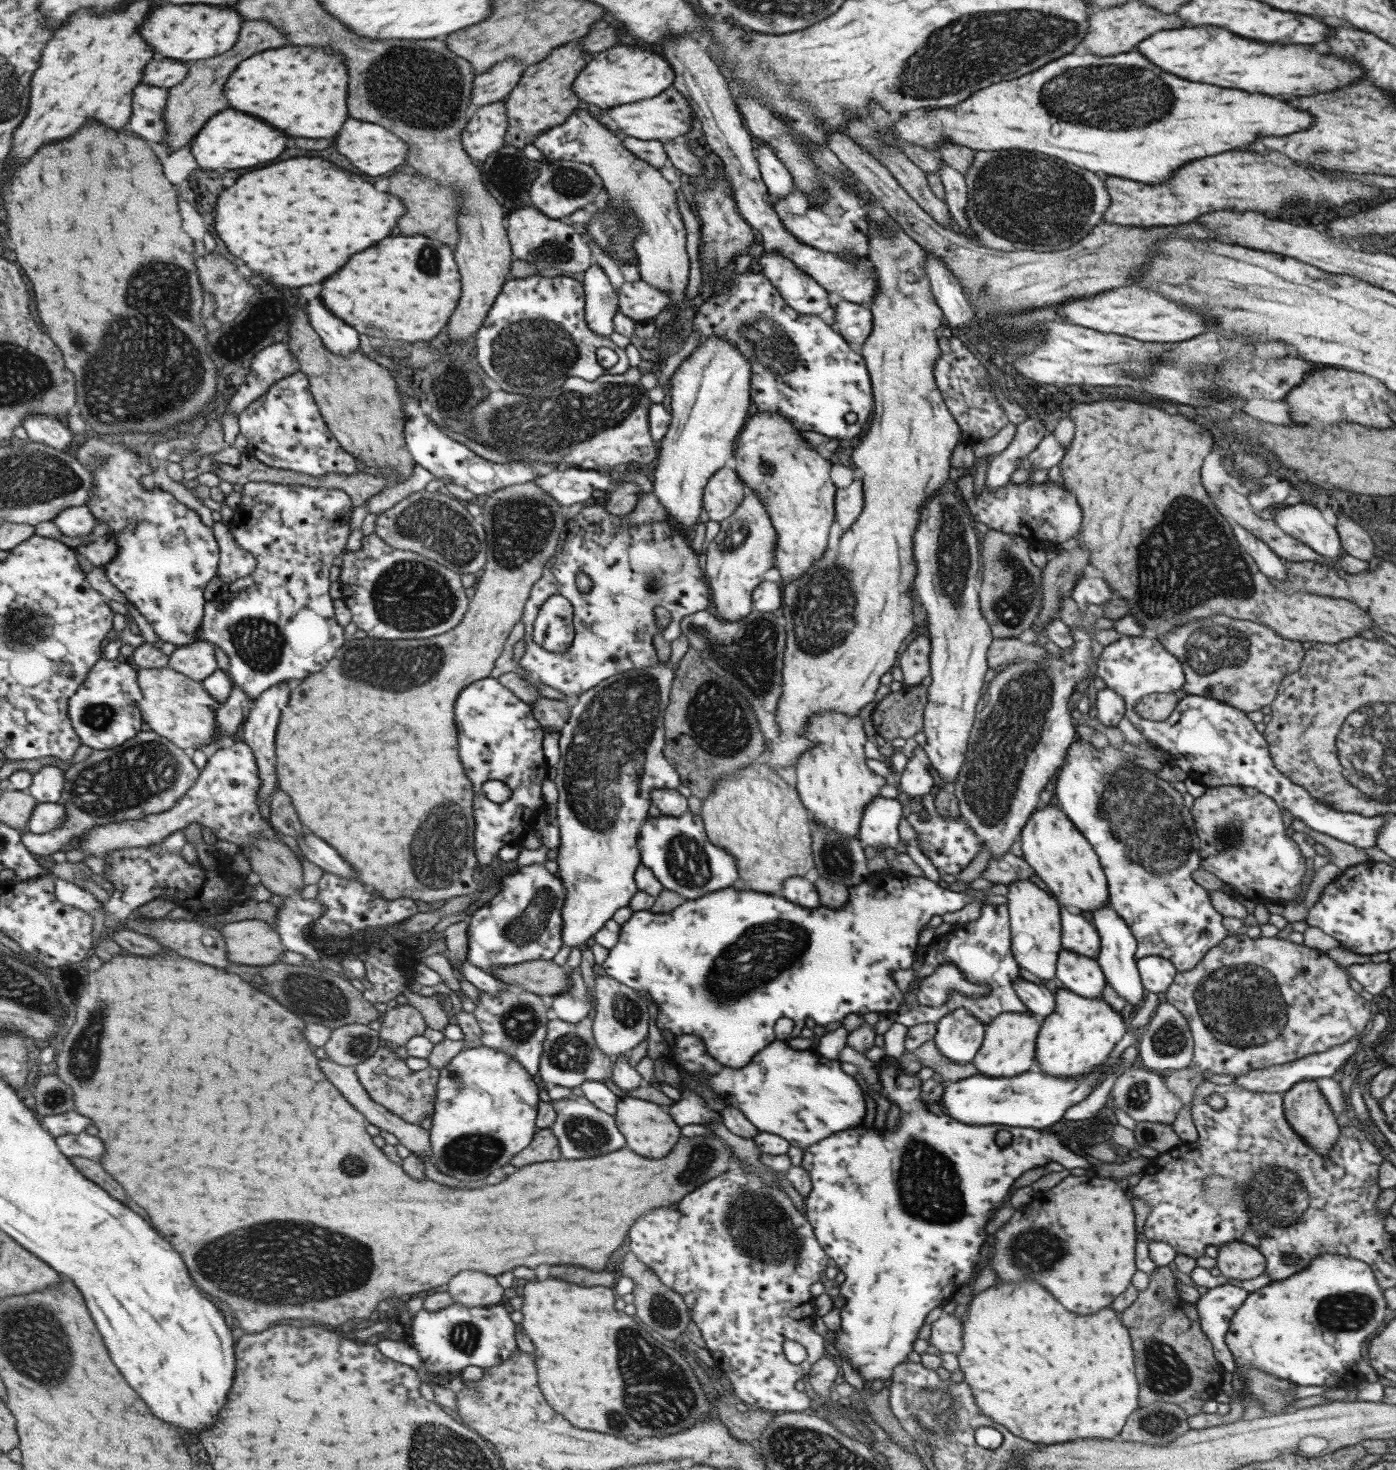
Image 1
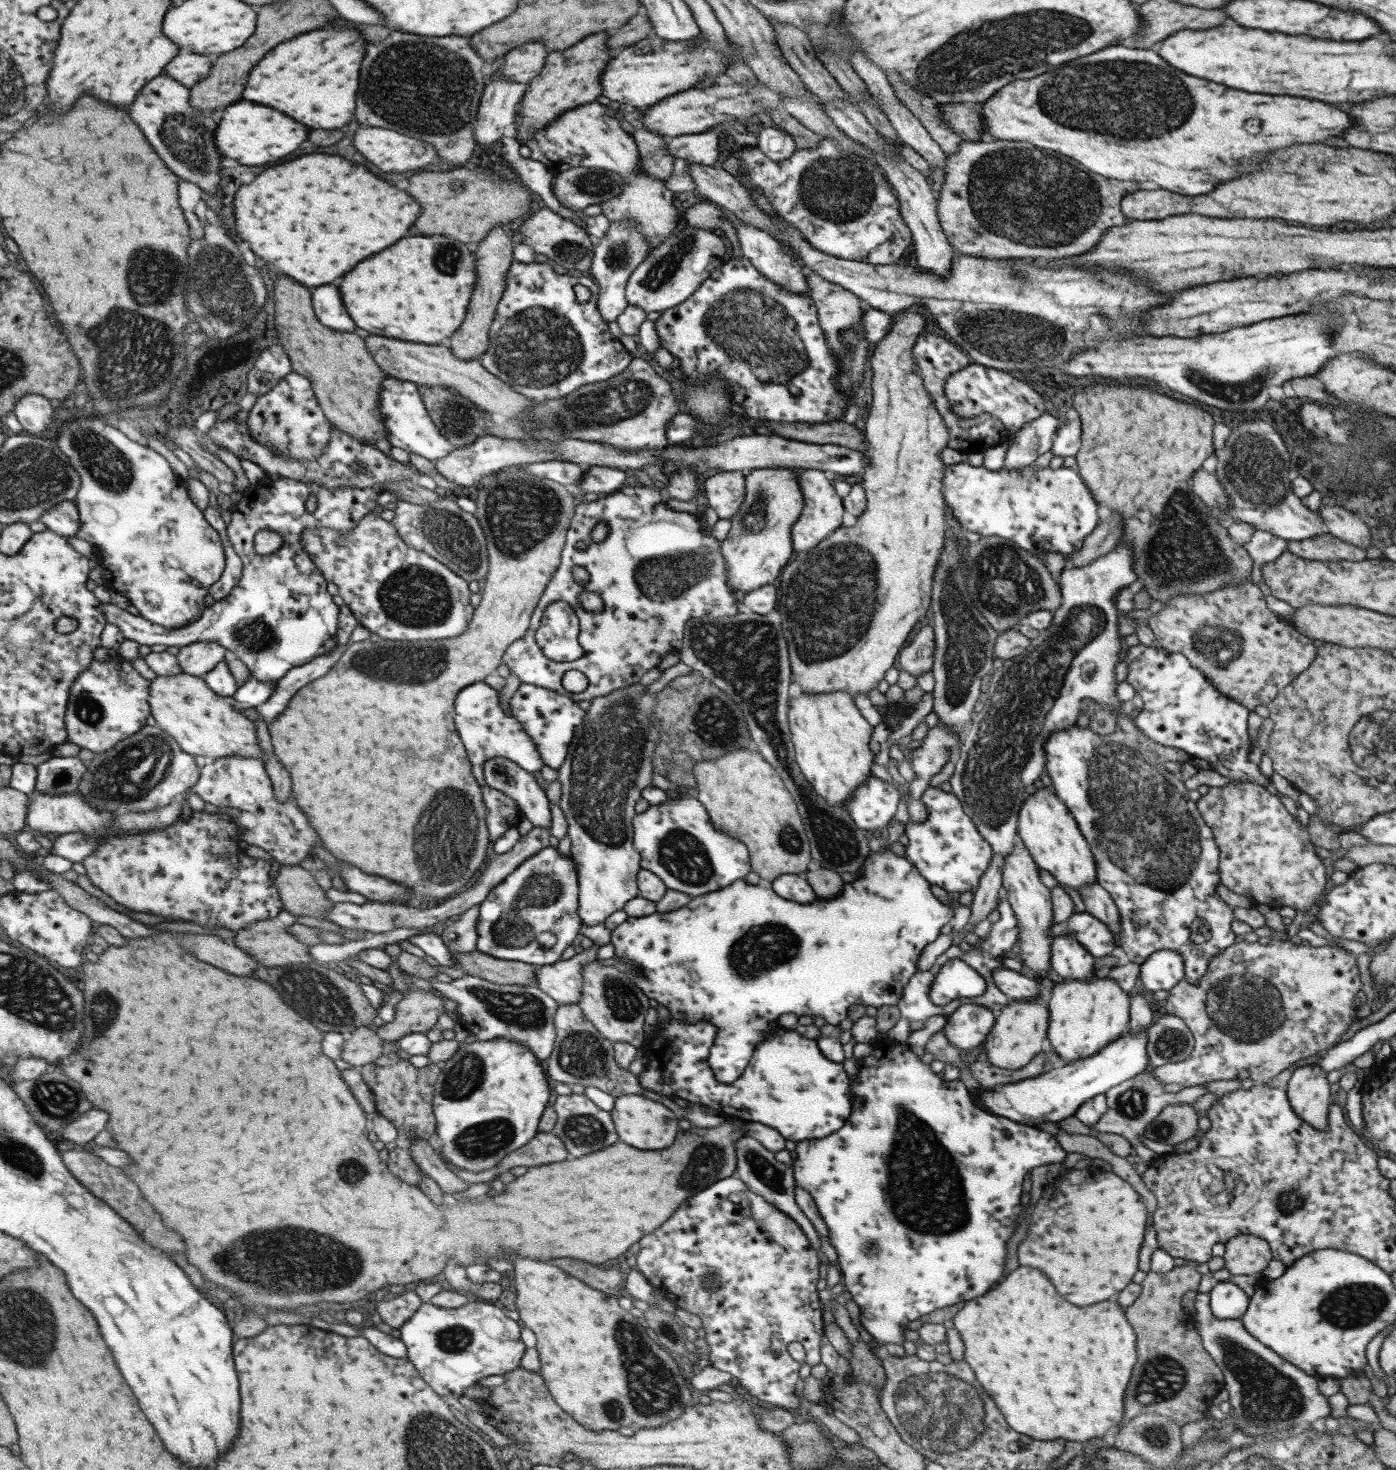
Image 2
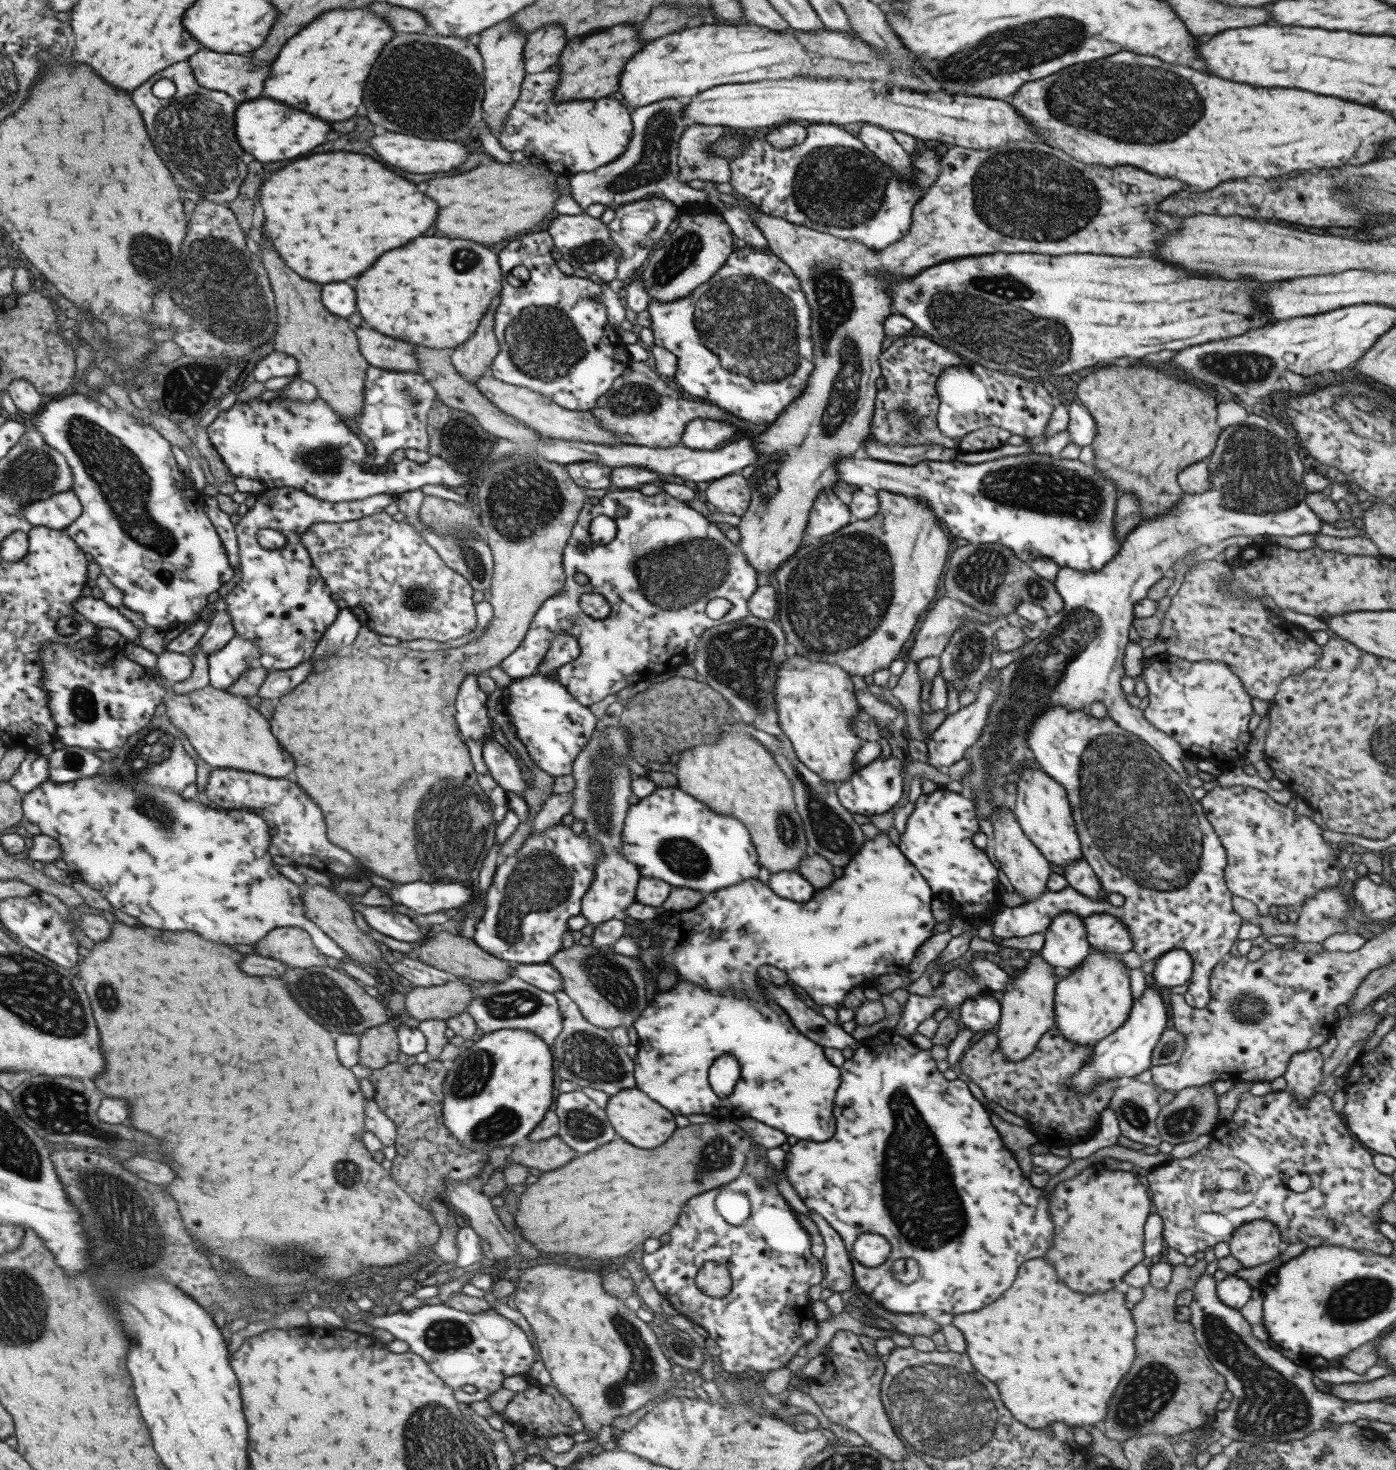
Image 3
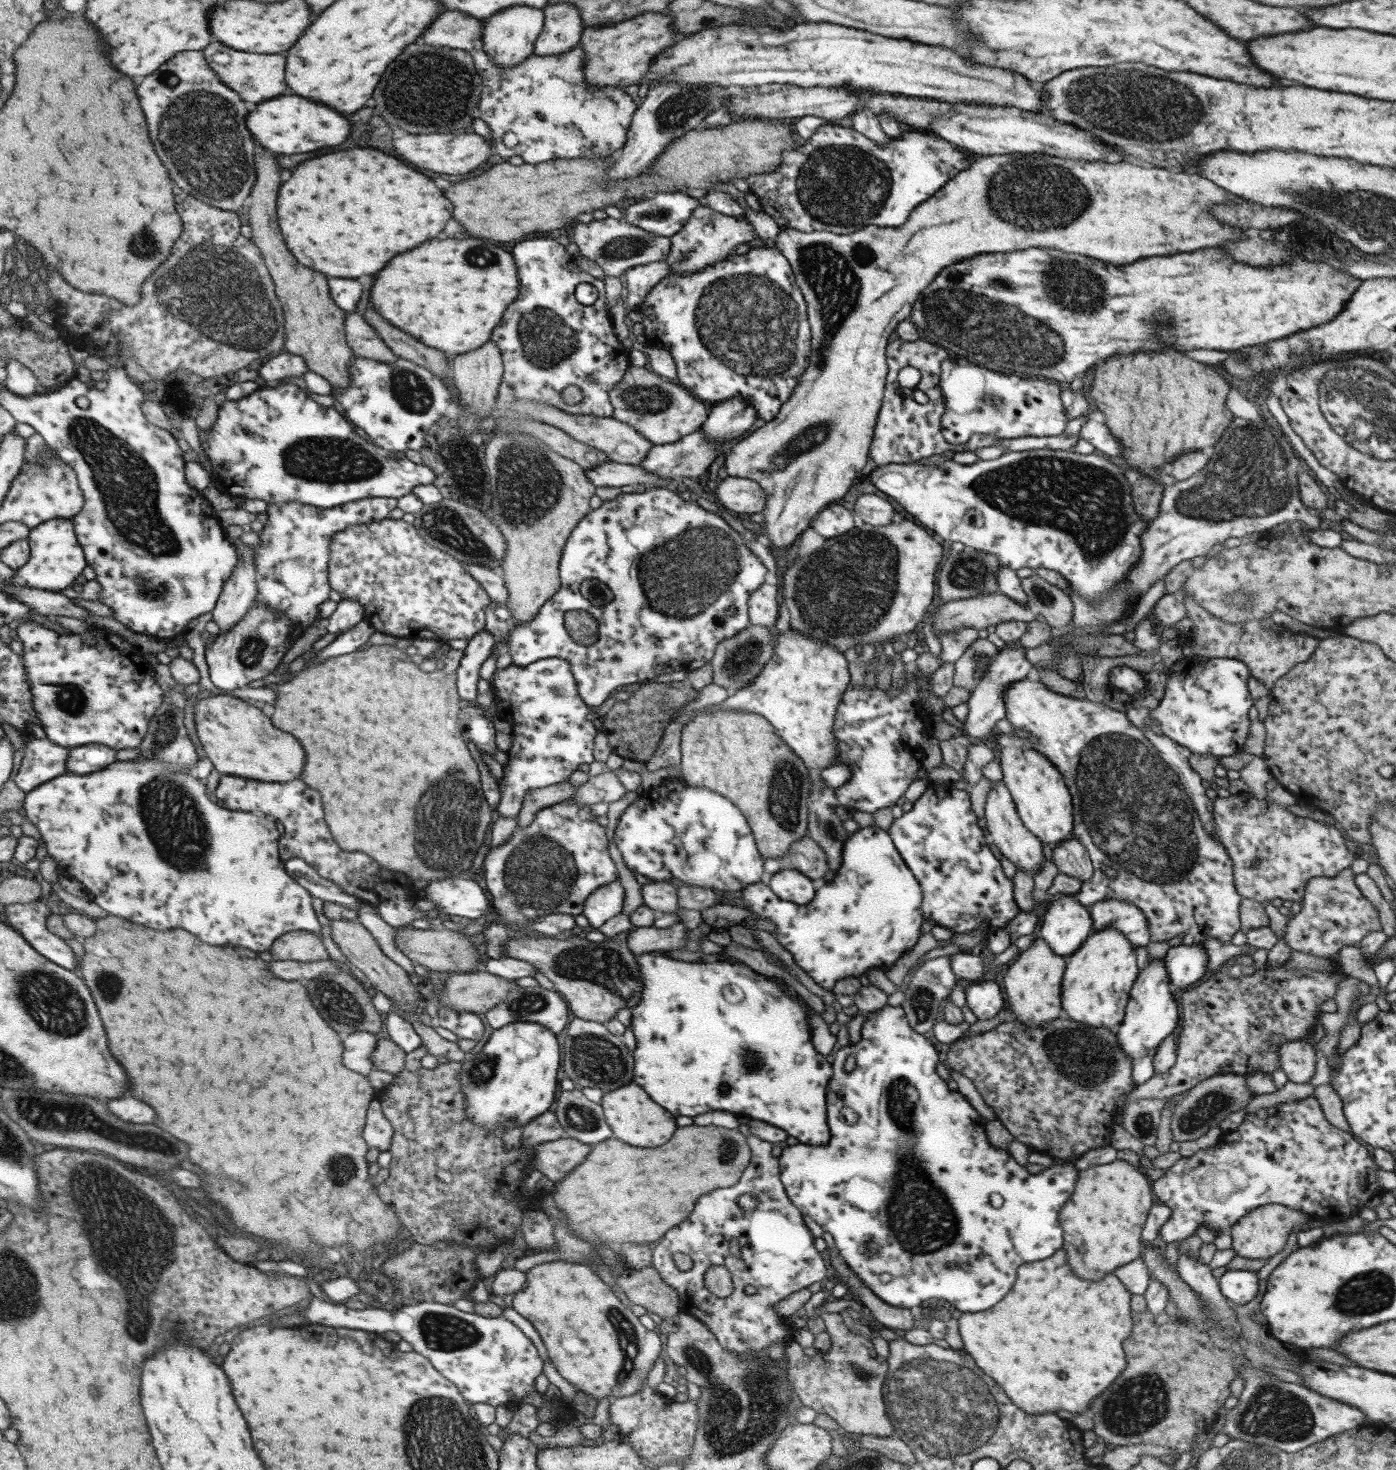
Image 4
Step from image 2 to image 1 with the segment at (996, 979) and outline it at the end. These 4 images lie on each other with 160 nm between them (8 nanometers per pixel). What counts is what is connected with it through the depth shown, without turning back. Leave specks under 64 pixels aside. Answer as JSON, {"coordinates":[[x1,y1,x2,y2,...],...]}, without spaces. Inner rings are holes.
{"coordinates":[[1021,978,1015,979,1012,987,1029,1013,1035,1014,1040,1019,1051,1014,1055,1006,1054,994,1045,989,1043,984,1038,985]]}

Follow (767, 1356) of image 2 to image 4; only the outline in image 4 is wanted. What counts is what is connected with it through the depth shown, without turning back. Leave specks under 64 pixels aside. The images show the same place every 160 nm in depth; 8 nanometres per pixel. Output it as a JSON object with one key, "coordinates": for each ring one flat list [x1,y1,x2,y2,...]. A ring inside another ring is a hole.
{"coordinates":[[741,1116,737,1130,745,1136,747,1146,751,1150,749,1164,743,1169,739,1177,739,1184,731,1188,721,1188,711,1194,701,1196,695,1202,693,1212,677,1226,669,1228,665,1234,652,1245,651,1266,659,1273,659,1276,677,1294,679,1299,680,1314,689,1315,700,1320,715,1335,717,1342,725,1349,735,1352,737,1355,767,1354,767,1349,778,1340,793,1341,795,1330,786,1322,787,1317,778,1316,774,1310,774,1304,784,1296,792,1292,805,1289,813,1282,820,1282,827,1272,825,1264,815,1250,814,1238,803,1223,802,1214,793,1206,792,1201,786,1196,781,1185,778,1171,778,1157,771,1155,771,1144,747,1132,747,1116],[753,1194,757,1198,757,1204,753,1210,740,1210,736,1205,739,1195],[735,1239,740,1246,740,1256,731,1256,728,1253,728,1240],[673,1252,687,1254,691,1259,691,1268,686,1271,678,1270,671,1259],[712,1265,724,1266,730,1274,732,1293,725,1298,717,1298,704,1287,703,1275]]}

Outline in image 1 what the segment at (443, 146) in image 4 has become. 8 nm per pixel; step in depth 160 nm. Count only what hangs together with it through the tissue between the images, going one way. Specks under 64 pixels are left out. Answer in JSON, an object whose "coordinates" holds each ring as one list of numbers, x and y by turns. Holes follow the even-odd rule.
{"coordinates":[[347,120,347,124,343,124,343,132,339,132,337,140,335,140,335,148,337,152,341,152,341,156,345,156,349,162,353,162,353,166,359,172,365,172,369,176,379,176,385,174,389,170,393,170,395,166,405,162,408,146,403,146,403,141,399,140,395,134,387,132,385,128,379,127,377,124,367,122,359,122,359,120]]}

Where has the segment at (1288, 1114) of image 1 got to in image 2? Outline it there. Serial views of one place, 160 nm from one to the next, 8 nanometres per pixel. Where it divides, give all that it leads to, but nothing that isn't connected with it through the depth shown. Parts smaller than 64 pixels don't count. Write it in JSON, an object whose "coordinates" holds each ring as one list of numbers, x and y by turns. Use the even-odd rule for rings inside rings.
{"coordinates":[[1305,1064,1295,1068,1290,1076,1285,1091,1292,1112,1313,1129,1327,1131,1331,1100,1325,1072,1318,1064]]}

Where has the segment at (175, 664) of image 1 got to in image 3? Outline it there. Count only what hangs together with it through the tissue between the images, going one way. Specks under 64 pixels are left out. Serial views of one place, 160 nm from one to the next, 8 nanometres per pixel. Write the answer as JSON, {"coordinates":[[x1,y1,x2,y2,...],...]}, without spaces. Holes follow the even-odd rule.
{"coordinates":[[221,610,211,617,209,628,199,642,201,651,209,656,214,652,223,650,236,635,234,620,229,614,229,610]]}

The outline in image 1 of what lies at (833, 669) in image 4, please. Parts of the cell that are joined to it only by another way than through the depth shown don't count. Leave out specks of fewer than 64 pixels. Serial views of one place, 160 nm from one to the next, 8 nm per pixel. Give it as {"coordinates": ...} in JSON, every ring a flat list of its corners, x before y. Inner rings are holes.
{"coordinates":[[823,712,807,720,800,734,814,742,810,750,799,753,792,764,801,804,818,825,837,831,842,839,857,837,863,807,879,794,879,788,885,784,885,778,871,772,865,765,863,744,866,737,861,720,858,716]]}

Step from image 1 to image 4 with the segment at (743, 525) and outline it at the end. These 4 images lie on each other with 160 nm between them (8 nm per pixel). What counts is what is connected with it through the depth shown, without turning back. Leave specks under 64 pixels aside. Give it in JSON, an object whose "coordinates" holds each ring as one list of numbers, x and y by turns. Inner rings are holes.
{"coordinates":[[1011,153,1007,155,971,156,971,158,967,159,967,168,957,172,933,196,919,203,910,212,908,220,901,224,899,228,869,226,847,235,837,235,826,231,803,233,791,228,781,228,774,238,774,247,779,250,790,264,796,286,799,287,806,302,806,317,810,328,808,366,799,375,798,383,791,391,788,399,780,406,775,418,764,422,760,428,754,430,740,441,733,443,731,448,728,448,727,452,724,453,722,462,727,476,752,480,763,490,765,499,761,512,763,514,763,522,761,524,764,525,765,531,760,535,761,540,767,543,767,546,771,543,777,548,793,544,797,536,810,526,810,522,821,512,823,507,833,504,834,500,841,498,847,492,851,482,857,477,861,468,865,466,877,411,883,398,884,380,887,374,885,351,889,334,893,332,899,322,909,318,912,303,915,302,918,294,925,286,929,286,929,282,943,268,963,259,971,258,975,254,1011,252,1011,250,1025,250,1025,248,1031,248,1031,246,1035,246,1035,248,1037,246,1045,246,1061,250,1064,253,1073,252,1075,255,1089,256,1089,258,1103,260,1103,262,1114,265,1131,264,1131,262,1135,262,1139,258,1147,258,1147,256,1171,256,1171,254,1191,252,1191,250,1199,250,1199,248,1207,248,1207,246,1219,246,1219,244,1227,244,1229,240,1235,240,1237,236,1247,233,1248,230,1219,222,1213,218,1213,215,1208,210,1214,204,1233,204,1236,200,1238,200,1237,195,1232,195,1197,174,1171,174,1171,172,1159,170,1159,168,1149,168,1147,170,1147,168,1139,168,1133,162,1129,162,1129,164,1119,161,1113,162,1112,160,1083,162,1061,159,1041,153]]}

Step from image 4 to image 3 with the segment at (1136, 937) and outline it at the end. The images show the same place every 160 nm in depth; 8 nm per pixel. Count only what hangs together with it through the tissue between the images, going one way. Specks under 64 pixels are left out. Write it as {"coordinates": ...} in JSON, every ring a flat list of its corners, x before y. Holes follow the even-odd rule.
{"coordinates":[[1095,913,1081,919,1091,949,1105,951,1117,956,1132,950,1132,936,1123,922,1116,916,1107,913]]}

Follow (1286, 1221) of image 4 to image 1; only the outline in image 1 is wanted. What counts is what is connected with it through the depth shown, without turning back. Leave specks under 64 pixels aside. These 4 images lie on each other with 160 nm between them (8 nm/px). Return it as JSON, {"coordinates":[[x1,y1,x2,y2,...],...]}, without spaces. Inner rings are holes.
{"coordinates":[[1231,1241,1218,1247,1214,1257,1217,1270,1225,1278,1249,1280,1264,1274,1264,1256,1246,1242]]}

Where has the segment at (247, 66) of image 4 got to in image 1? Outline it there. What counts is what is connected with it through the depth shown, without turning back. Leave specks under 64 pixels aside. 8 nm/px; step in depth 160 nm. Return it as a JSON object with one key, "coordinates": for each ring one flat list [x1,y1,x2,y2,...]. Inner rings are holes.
{"coordinates":[[157,58,147,66,142,82,170,90,188,77,189,69,189,62,175,58]]}

